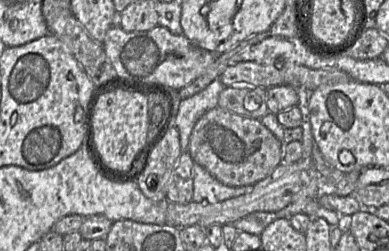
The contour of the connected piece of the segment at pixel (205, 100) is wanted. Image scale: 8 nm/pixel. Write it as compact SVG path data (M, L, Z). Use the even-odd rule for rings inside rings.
M216 78L201 92L181 100L174 117L180 136L181 153L188 151L190 135L199 118L207 111L218 107L218 98L224 88Z

